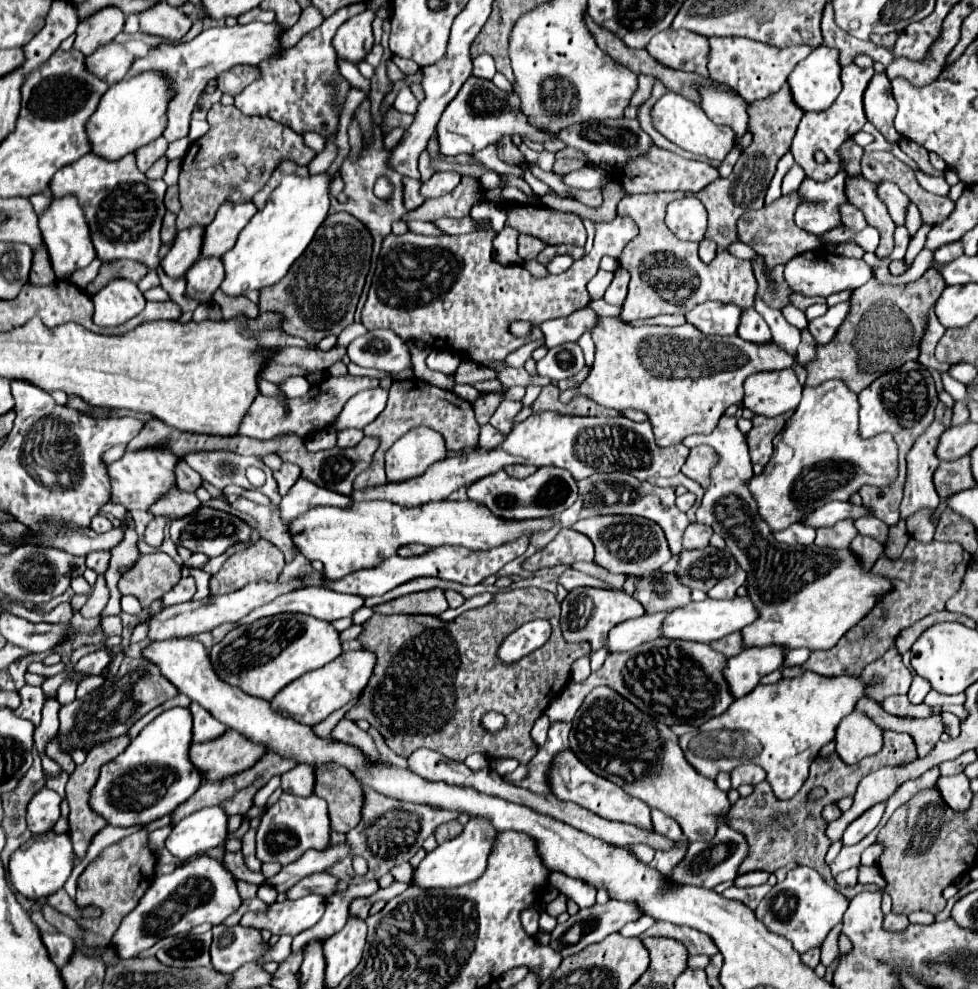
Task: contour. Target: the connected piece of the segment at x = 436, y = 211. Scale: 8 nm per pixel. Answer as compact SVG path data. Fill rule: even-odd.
M462 176L462 182L446 196L426 200L420 208L408 212L404 216L406 220L436 220L442 216L450 218L464 218L470 214L470 208L474 204L484 202L484 186L480 184L480 178L476 176Z

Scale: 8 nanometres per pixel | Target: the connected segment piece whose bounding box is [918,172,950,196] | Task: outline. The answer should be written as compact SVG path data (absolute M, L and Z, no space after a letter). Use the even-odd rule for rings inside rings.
M918 172L918 182L932 194L940 194L940 196L948 196L948 190L950 186L946 184L944 178L932 178L932 176L926 176L922 172Z

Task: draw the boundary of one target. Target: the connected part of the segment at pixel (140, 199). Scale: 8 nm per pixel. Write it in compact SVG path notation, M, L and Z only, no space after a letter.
M92 152L82 156L78 162L64 166L52 178L52 196L60 198L66 194L76 194L80 206L90 224L92 242L96 254L102 262L112 262L120 258L130 258L146 264L150 268L148 276L138 282L142 292L160 286L156 276L156 266L160 262L158 250L160 242L160 226L166 214L164 206L164 192L166 184L162 180L148 180L138 168L134 154L126 154L118 162L106 162L104 158L94 156Z

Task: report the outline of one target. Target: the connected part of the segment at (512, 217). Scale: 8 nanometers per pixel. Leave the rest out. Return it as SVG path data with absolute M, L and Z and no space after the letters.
M506 206L508 220L506 226L516 228L520 234L532 234L540 238L544 244L574 244L584 246L586 230L582 226L582 218L572 212L558 212L546 206Z

